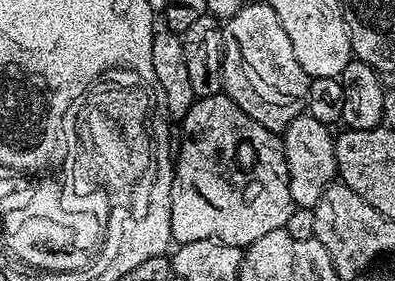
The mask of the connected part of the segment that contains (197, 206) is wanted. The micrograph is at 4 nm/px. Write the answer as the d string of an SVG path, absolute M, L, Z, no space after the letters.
M224 92L210 97L199 97L187 115L180 118L181 146L175 149L177 166L171 178L171 231L177 243L211 239L228 245L248 247L255 239L271 235L271 231L284 229L291 219L294 203L291 199L289 172L285 158L284 140L274 130L263 127L247 115Z

